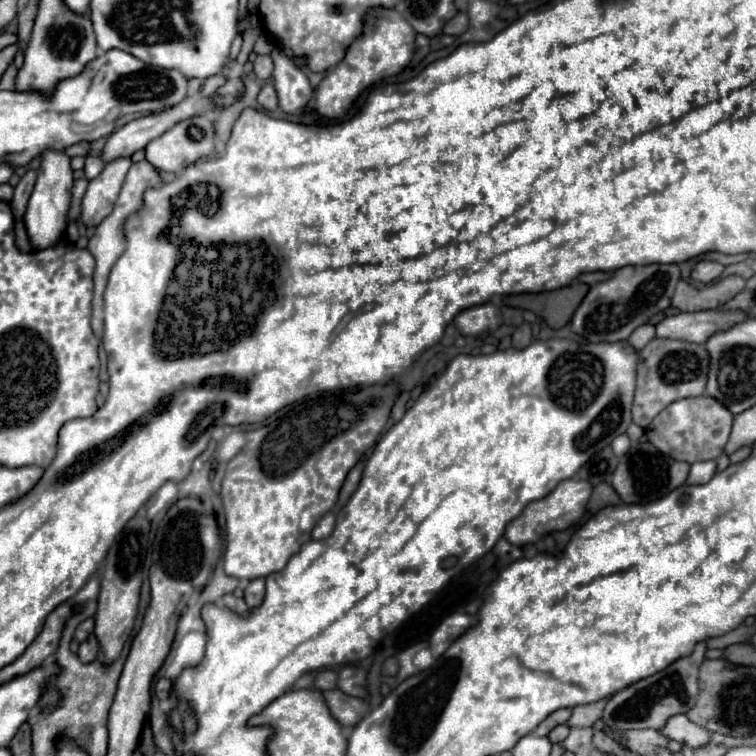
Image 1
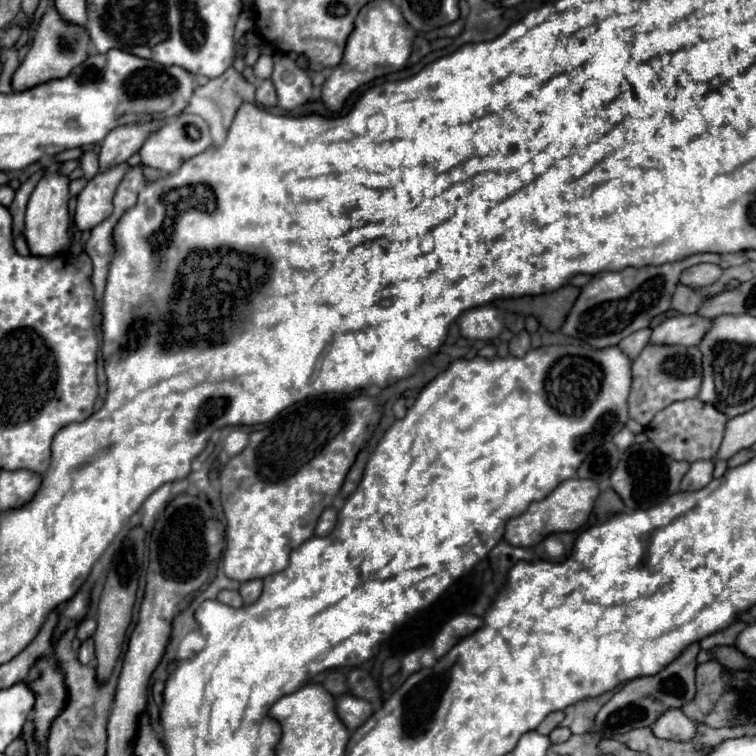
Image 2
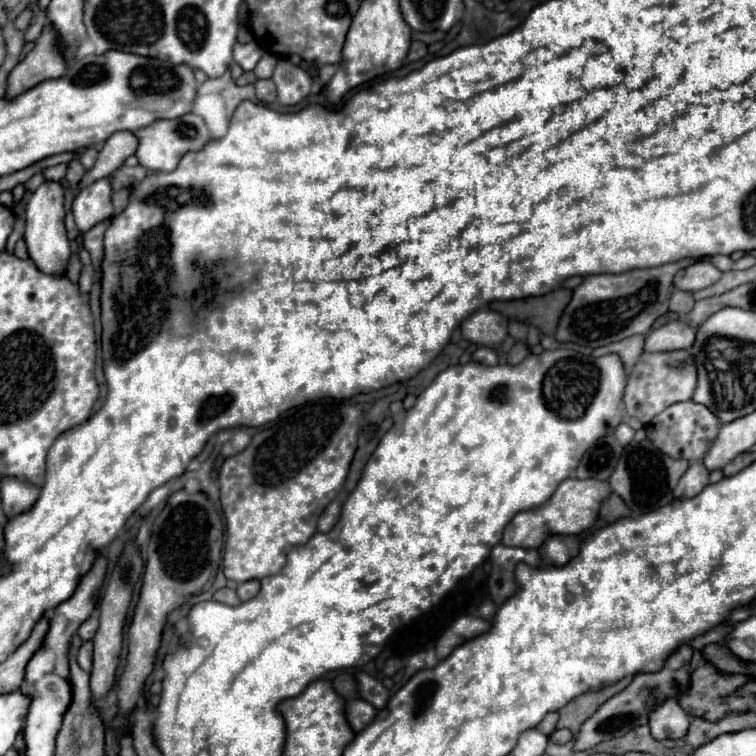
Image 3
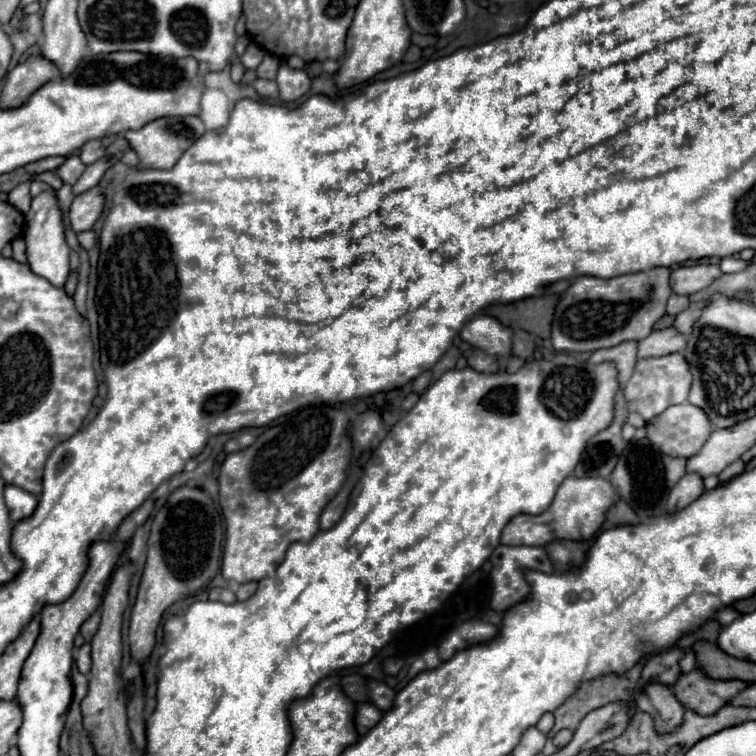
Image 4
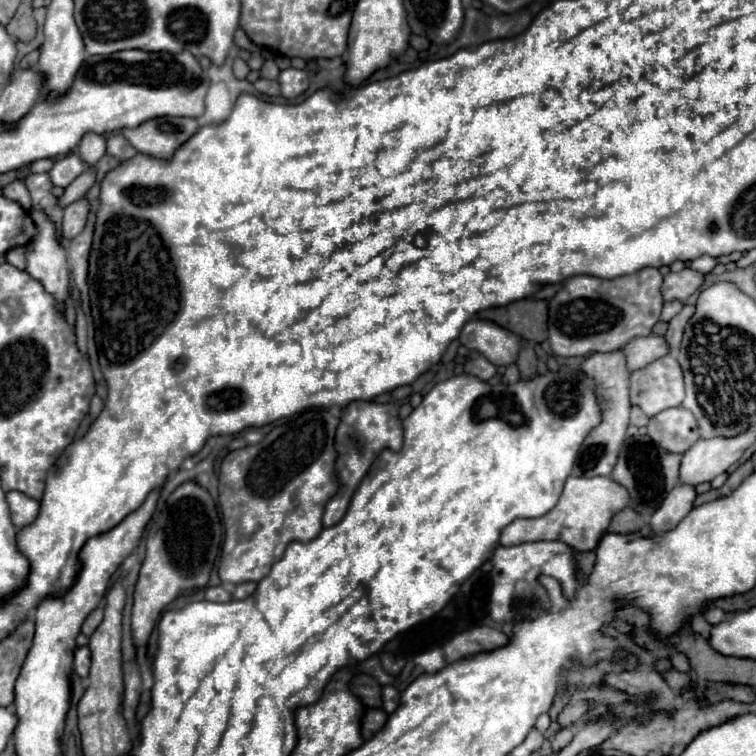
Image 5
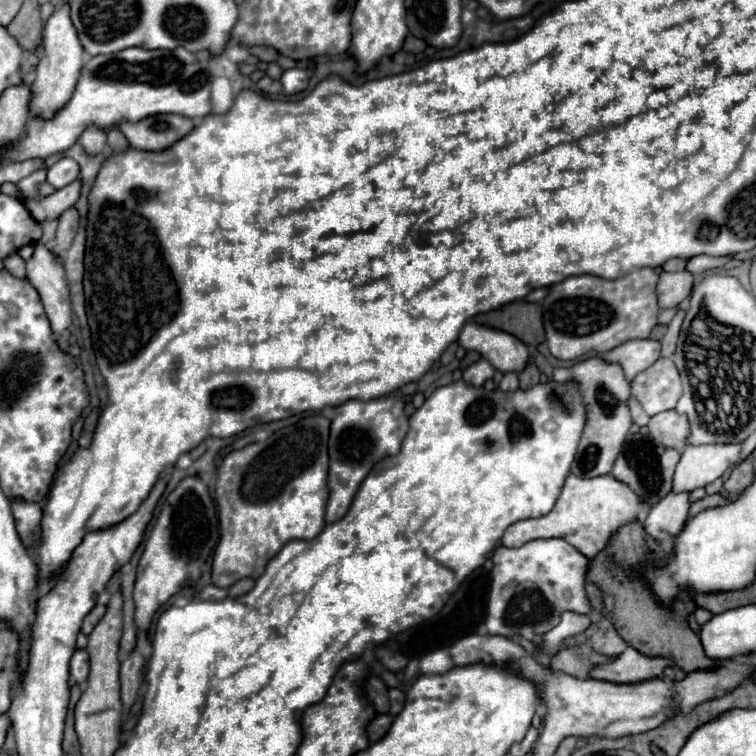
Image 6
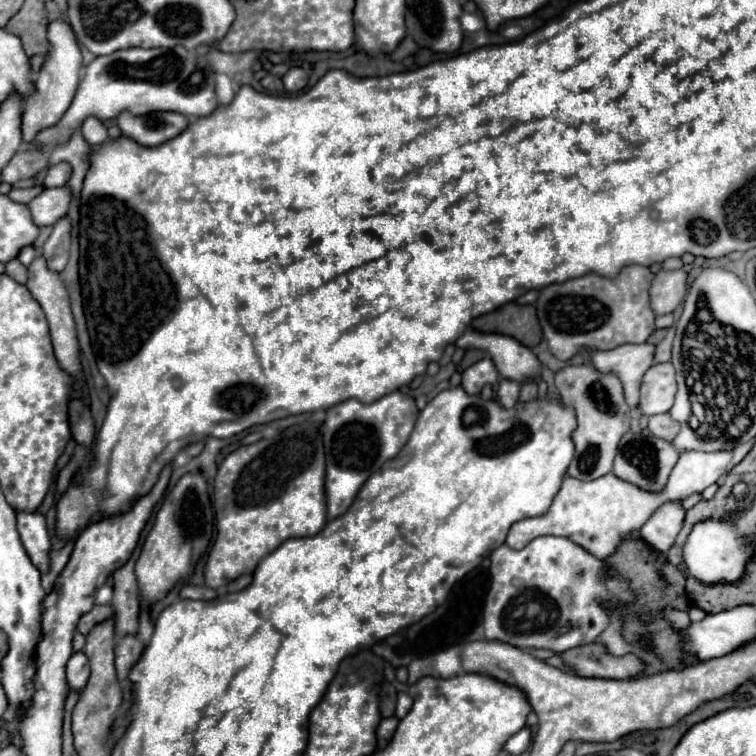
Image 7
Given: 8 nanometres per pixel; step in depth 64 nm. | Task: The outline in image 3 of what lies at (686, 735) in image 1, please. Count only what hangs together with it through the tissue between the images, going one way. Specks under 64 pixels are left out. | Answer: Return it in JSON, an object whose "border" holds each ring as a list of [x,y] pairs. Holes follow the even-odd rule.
{"border":[[[666,700],[660,708],[652,710],[650,730],[656,740],[684,738],[690,728],[690,716],[680,708],[676,700]]]}

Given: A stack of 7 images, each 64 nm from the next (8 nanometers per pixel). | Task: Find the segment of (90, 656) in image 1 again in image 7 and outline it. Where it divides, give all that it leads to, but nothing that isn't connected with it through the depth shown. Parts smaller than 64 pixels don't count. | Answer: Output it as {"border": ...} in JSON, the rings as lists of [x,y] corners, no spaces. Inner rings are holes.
{"border":[[[74,652],[72,658],[68,660],[66,666],[66,678],[68,678],[68,686],[82,690],[88,682],[90,676],[90,668],[88,668],[88,658],[84,652]]]}

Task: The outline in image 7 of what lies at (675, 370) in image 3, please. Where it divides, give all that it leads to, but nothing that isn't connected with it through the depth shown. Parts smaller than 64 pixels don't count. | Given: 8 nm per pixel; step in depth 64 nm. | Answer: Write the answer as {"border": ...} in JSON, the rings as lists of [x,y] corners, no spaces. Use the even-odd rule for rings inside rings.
{"border":[[[672,362],[654,364],[646,370],[640,384],[640,408],[644,414],[668,412],[676,396],[676,372]]]}

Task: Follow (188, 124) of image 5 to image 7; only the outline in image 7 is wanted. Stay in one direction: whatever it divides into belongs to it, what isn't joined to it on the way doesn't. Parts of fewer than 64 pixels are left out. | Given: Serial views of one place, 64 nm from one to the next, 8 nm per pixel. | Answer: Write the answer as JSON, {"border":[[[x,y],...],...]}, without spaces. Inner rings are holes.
{"border":[[[122,112],[118,116],[118,128],[122,134],[148,148],[176,138],[188,124],[190,120],[176,112],[154,112],[150,116],[132,116],[130,112]]]}

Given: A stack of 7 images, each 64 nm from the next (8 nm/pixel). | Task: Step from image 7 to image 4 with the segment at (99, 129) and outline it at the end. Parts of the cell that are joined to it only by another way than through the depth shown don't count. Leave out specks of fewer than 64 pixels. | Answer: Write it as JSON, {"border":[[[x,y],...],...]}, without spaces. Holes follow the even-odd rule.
{"border":[[[90,140],[80,148],[80,160],[84,164],[94,164],[102,154],[104,154],[104,148],[98,140]]]}

